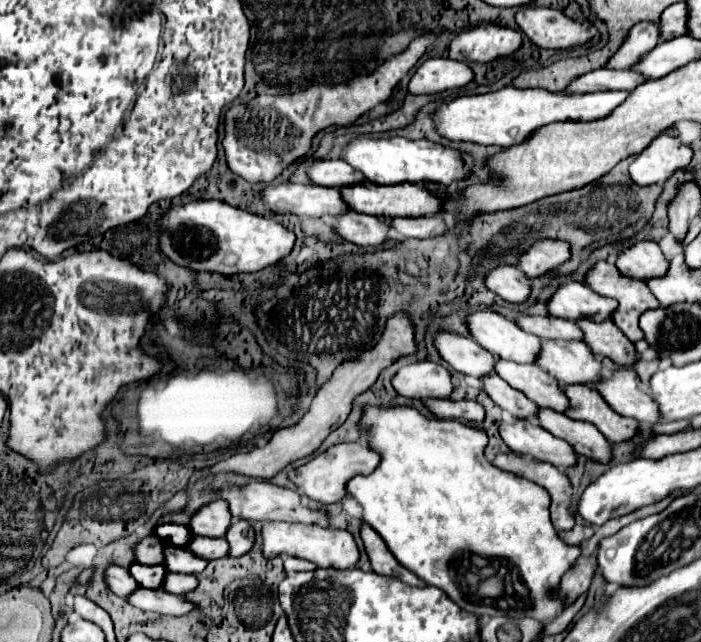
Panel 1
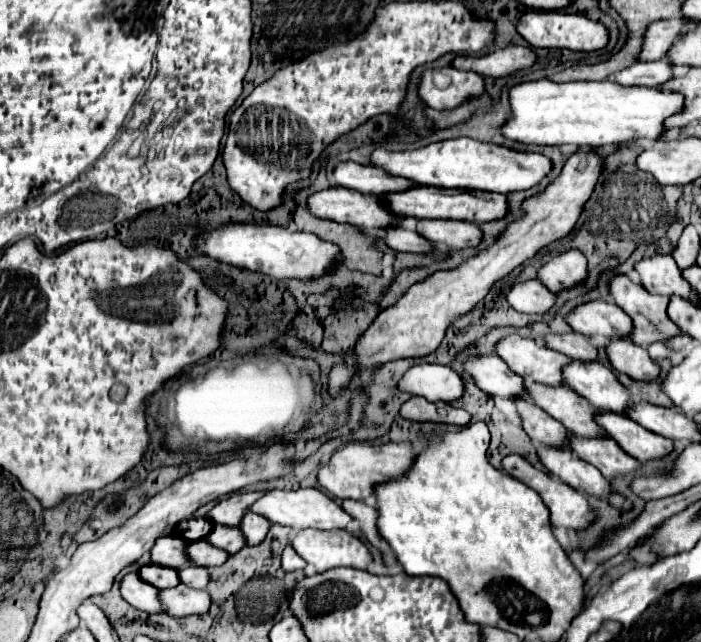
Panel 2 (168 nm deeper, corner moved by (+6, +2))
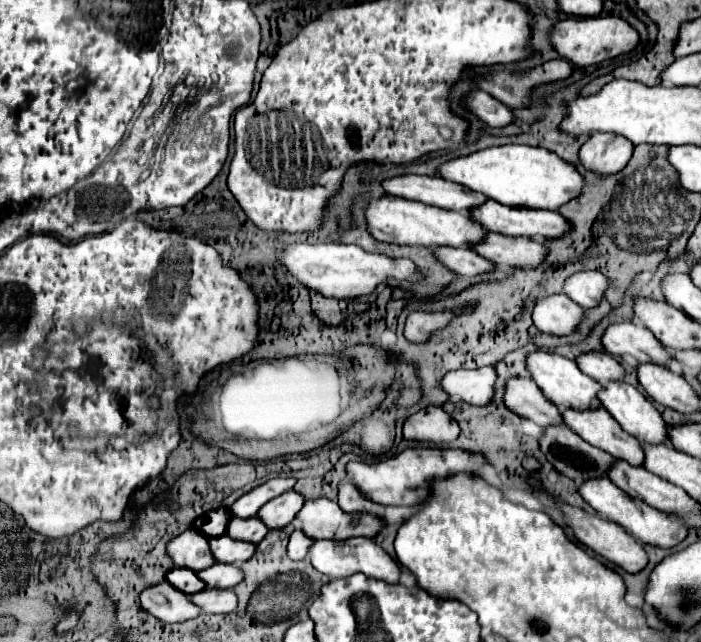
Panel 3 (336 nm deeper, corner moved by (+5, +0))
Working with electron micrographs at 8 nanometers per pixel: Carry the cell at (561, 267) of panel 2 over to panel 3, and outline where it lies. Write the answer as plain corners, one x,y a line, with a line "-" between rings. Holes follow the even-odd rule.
582,270
574,272
564,282
564,292
568,298
572,298
582,308
598,306
600,298
604,296
608,288
608,278
594,270

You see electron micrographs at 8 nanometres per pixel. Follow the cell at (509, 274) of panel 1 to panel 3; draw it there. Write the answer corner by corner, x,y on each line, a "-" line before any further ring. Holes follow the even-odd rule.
554,294
536,302
532,320
538,330
554,336
566,336
576,330
584,316
584,308
574,304
566,294

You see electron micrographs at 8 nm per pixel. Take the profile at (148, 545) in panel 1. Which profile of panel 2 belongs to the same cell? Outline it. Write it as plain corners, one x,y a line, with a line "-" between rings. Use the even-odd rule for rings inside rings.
163,536
151,550
151,562
169,568
181,568
183,564
189,564
189,558
185,558
185,546
187,540
181,536

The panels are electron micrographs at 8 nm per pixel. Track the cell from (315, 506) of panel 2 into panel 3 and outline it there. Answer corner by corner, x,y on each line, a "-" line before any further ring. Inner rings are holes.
320,496
320,498
312,498
306,500
302,510
296,514
294,518
296,526
312,540
316,538
336,538
336,540
346,540
352,536
368,536
374,538
378,534
378,530
382,528
382,520
374,520
374,516
354,516
354,514
346,514
342,512
342,508
338,508
336,502

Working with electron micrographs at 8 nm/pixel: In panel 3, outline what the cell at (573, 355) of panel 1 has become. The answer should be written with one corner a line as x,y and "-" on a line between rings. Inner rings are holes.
608,380
602,384
598,400
630,436
642,442
666,442
666,424
660,412
634,386
620,380

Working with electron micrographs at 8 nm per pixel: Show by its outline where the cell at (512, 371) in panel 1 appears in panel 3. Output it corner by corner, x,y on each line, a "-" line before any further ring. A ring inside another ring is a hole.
562,410
562,422
588,444
630,464
642,464
642,448
636,438
624,432
618,422
604,410

